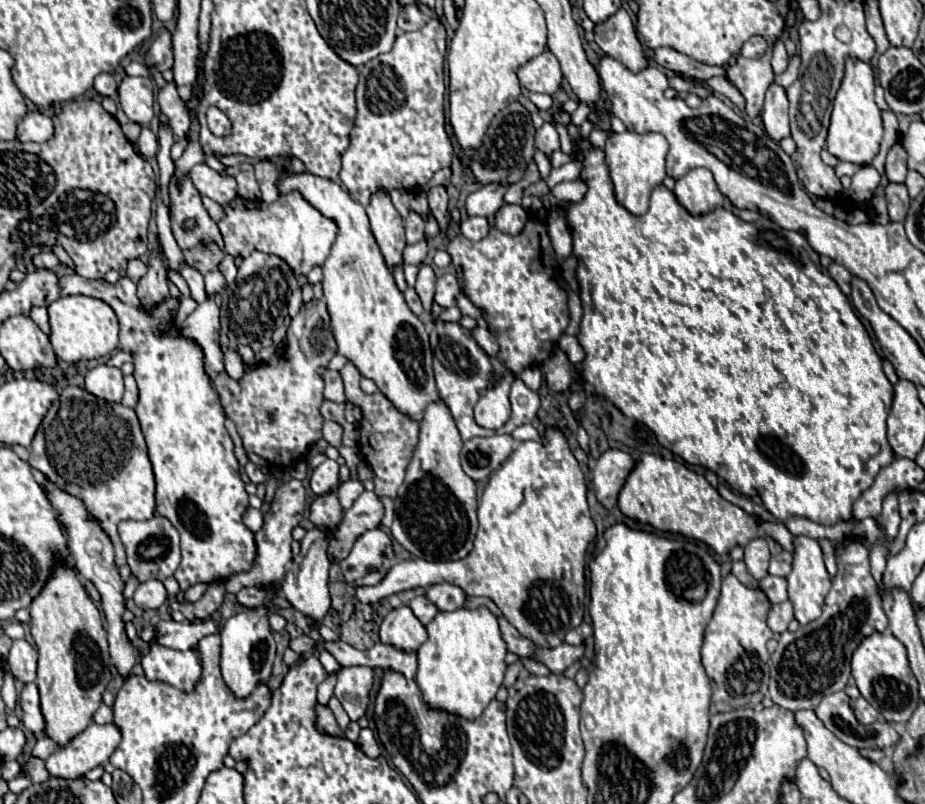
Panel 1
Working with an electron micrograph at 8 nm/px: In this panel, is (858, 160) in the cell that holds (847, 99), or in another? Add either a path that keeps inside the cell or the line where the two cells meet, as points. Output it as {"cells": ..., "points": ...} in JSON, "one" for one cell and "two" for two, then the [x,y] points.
{"cells":"one","points":[[861,156]]}

